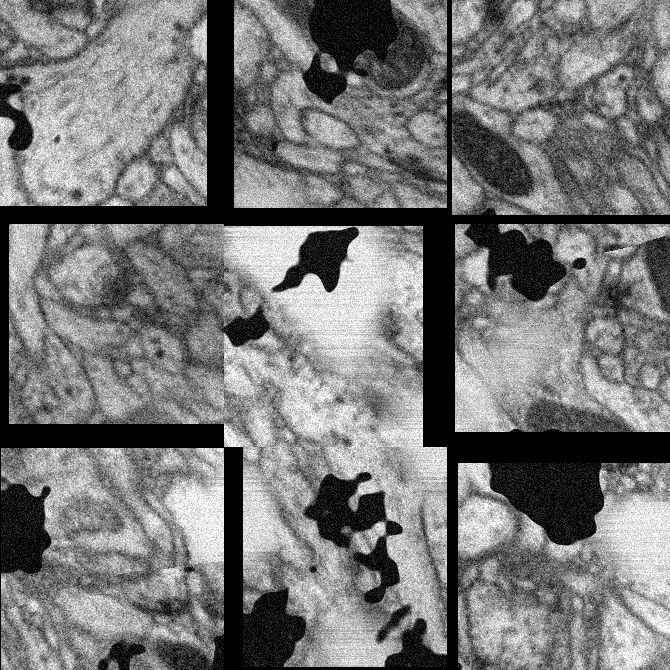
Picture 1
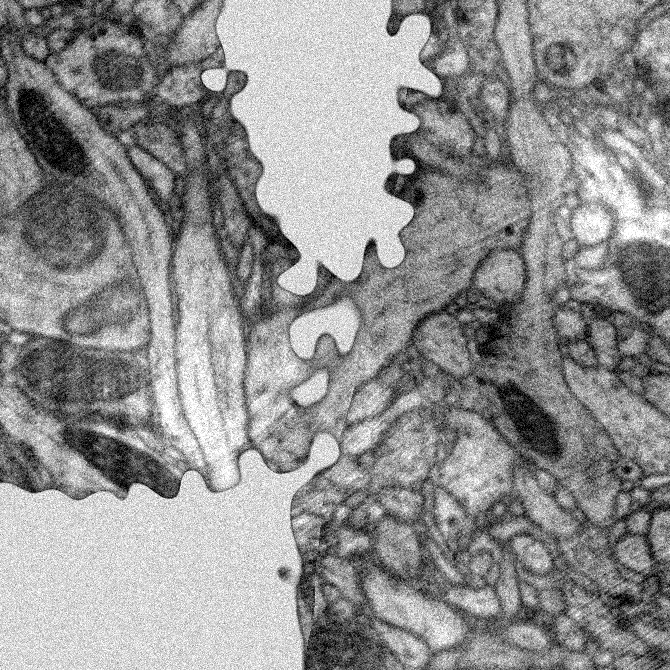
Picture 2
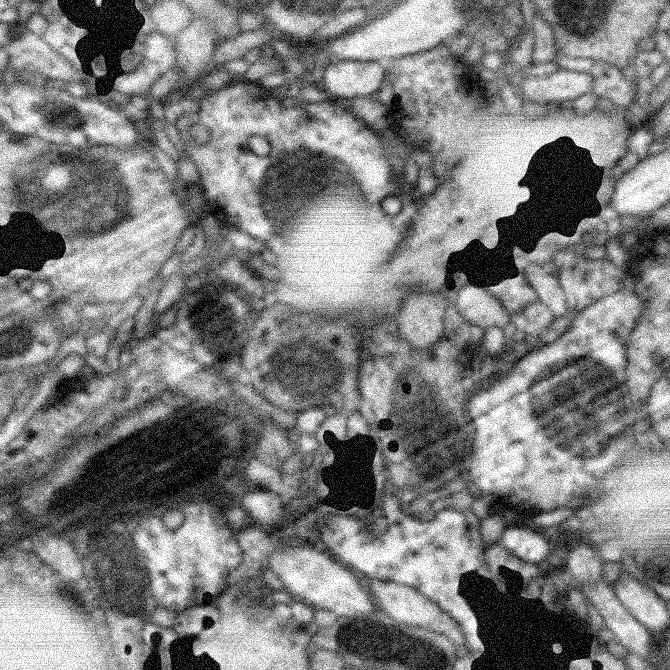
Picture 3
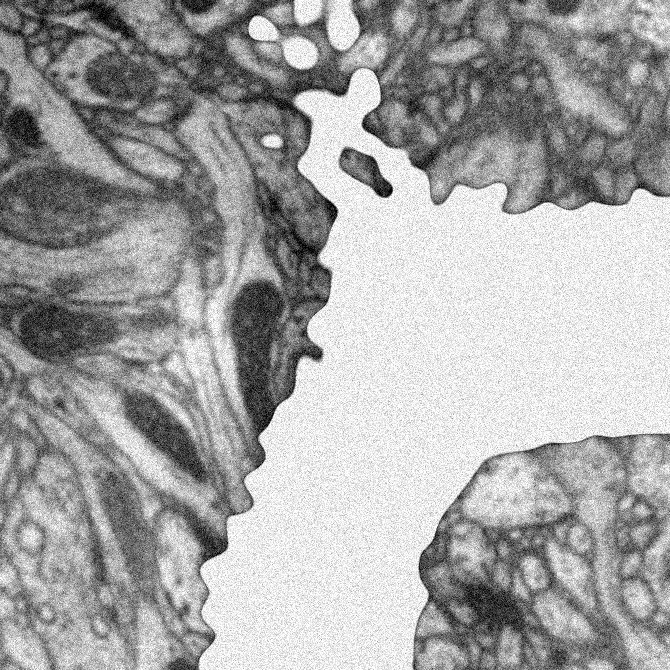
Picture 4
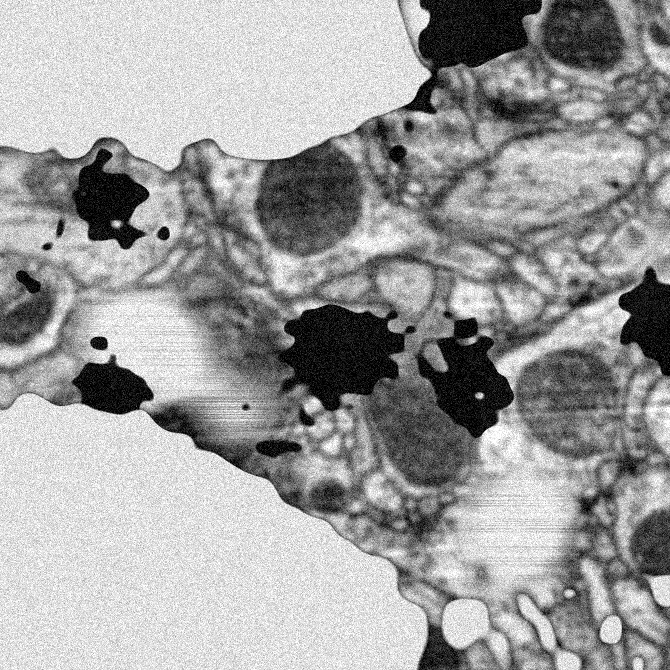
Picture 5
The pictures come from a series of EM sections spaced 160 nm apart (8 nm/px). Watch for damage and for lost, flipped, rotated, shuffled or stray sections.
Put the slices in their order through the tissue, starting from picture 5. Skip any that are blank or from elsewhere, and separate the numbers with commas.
5, 3, 4, 2, 1

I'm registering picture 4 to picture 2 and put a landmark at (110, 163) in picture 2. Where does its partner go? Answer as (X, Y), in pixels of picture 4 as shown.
(106, 163)

